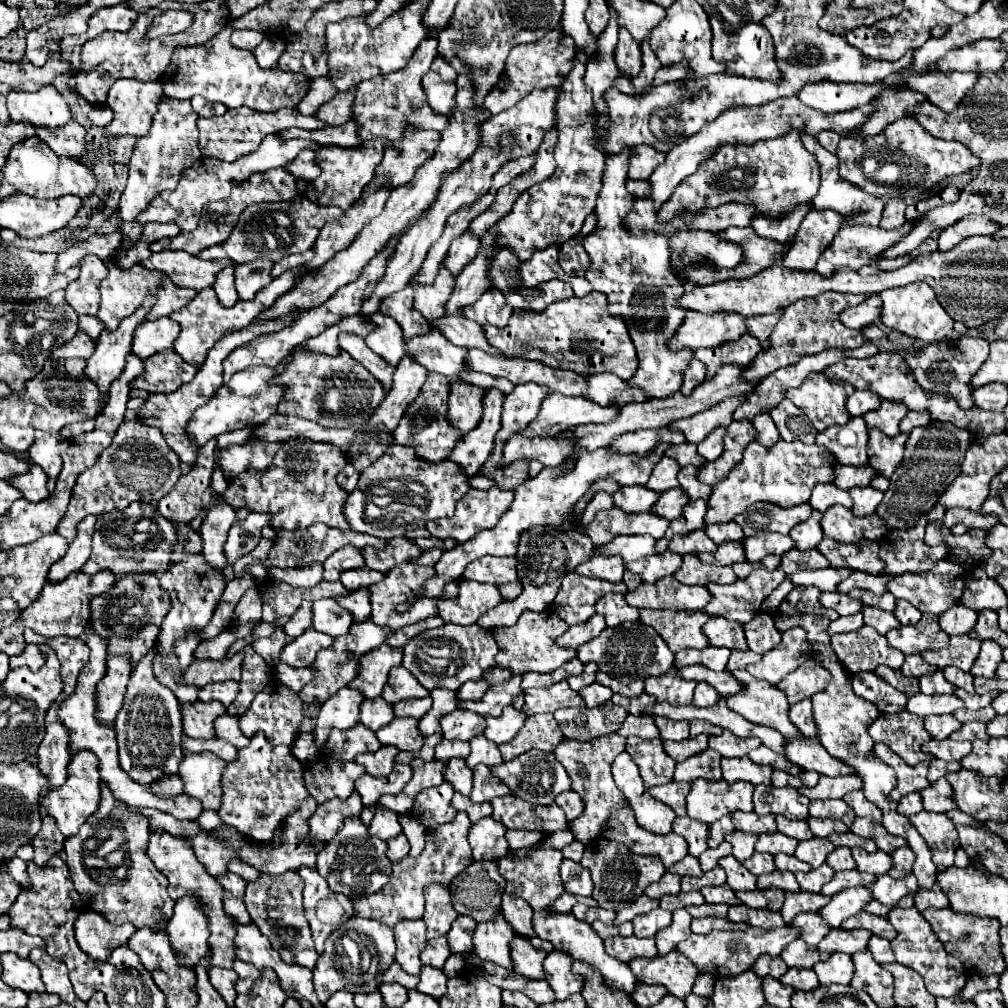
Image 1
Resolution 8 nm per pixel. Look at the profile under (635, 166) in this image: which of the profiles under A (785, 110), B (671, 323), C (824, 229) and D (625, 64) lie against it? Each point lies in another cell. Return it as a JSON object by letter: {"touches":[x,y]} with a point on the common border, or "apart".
{"A":{"touches":[657,166]},"B":{"touches":[627,163]},"C":"apart","D":"apart"}

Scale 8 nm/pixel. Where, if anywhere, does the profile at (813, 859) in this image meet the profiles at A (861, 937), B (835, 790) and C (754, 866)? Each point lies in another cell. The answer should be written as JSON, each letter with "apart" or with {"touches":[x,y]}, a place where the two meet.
{"A":"apart","B":"apart","C":"apart"}

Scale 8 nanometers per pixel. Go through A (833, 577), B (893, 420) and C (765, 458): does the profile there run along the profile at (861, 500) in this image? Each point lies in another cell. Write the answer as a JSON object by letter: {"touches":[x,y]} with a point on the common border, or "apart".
{"A":"apart","B":"apart","C":"apart"}

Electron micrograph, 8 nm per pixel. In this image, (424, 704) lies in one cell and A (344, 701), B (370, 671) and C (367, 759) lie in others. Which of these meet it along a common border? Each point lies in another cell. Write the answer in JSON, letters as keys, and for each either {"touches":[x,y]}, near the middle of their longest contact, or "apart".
{"A":"apart","B":"apart","C":"apart"}

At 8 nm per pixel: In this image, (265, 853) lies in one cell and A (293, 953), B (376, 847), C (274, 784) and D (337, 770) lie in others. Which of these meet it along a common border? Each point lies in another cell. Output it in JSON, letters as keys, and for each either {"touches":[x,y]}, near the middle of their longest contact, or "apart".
{"A":{"touches":[279,874]},"B":{"touches":[315,856]},"C":{"touches":[296,811]},"D":{"touches":[313,798]}}

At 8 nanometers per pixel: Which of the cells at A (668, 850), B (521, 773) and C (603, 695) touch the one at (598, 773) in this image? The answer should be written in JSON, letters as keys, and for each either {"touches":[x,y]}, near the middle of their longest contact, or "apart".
{"A":{"touches":[610,816]},"B":{"touches":[564,769]},"C":"apart"}

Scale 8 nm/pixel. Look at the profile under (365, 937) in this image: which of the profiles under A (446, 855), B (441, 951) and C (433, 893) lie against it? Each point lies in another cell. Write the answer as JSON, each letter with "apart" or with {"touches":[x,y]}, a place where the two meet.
{"A":{"touches":[374,920]},"B":"apart","C":"apart"}

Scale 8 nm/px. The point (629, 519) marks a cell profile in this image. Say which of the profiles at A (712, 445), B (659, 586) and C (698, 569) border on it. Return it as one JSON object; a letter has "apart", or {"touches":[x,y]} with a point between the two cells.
{"A":"apart","B":"apart","C":"apart"}

